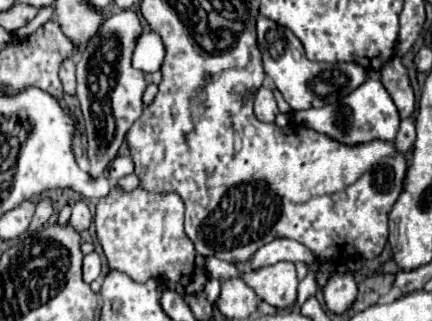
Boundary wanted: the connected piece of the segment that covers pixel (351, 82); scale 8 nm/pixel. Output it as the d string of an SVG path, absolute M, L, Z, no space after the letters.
M260 16L256 24L258 46L262 52L264 72L274 80L276 88L282 92L284 100L292 110L318 108L332 100L340 100L340 96L348 96L348 92L356 90L366 80L366 70L360 64L344 62L344 64L328 64L328 62L312 62L304 56L304 48L300 40L284 26Z

